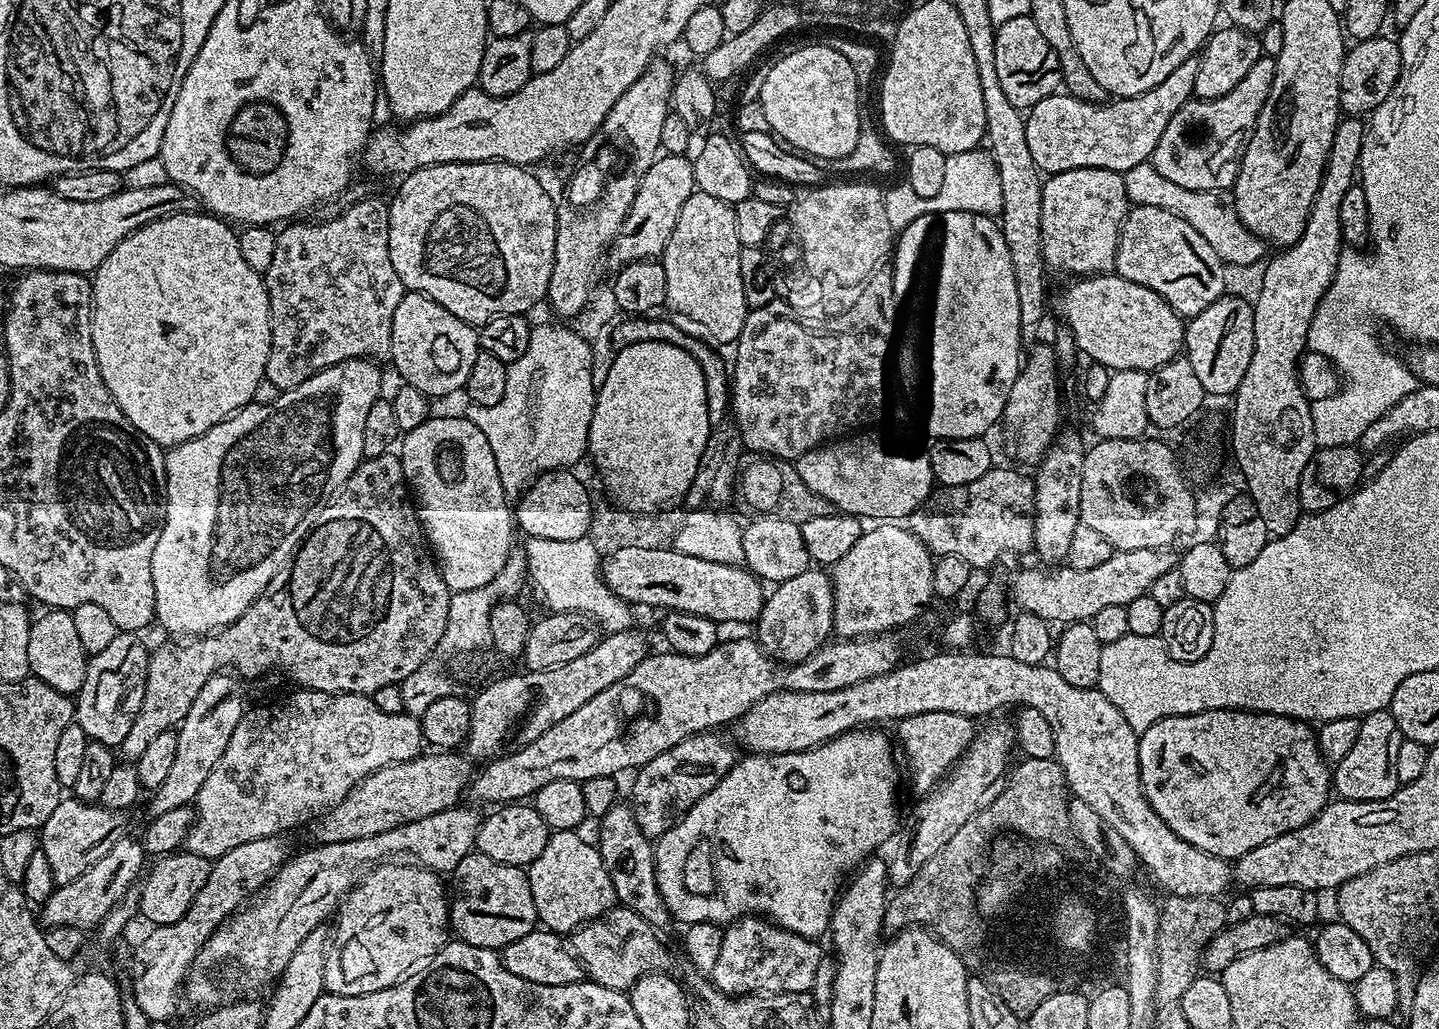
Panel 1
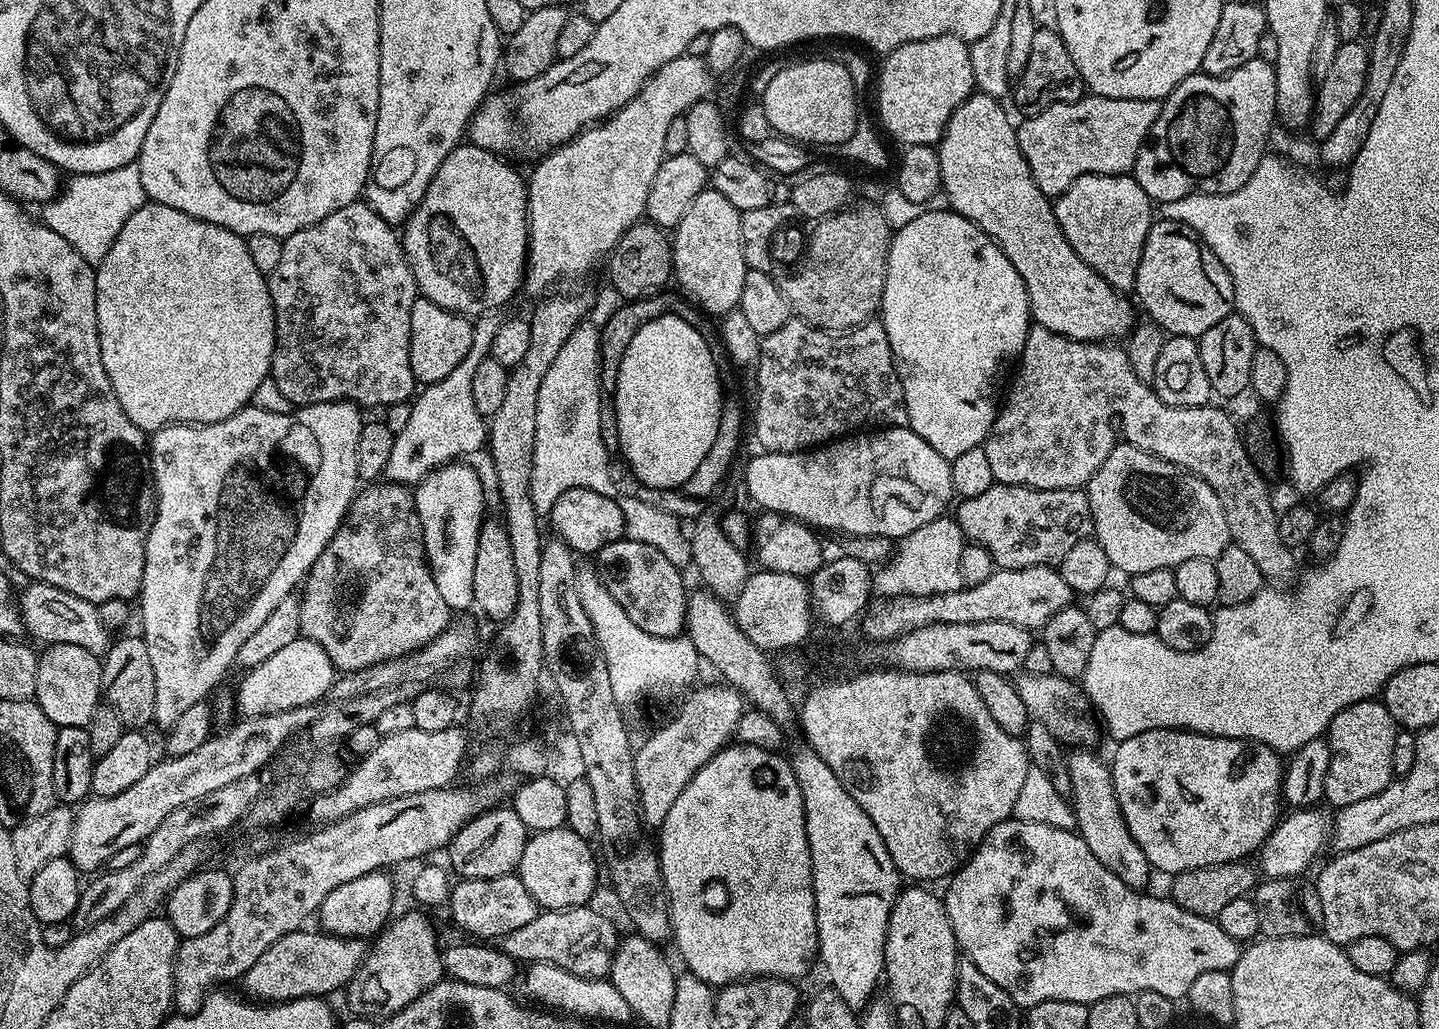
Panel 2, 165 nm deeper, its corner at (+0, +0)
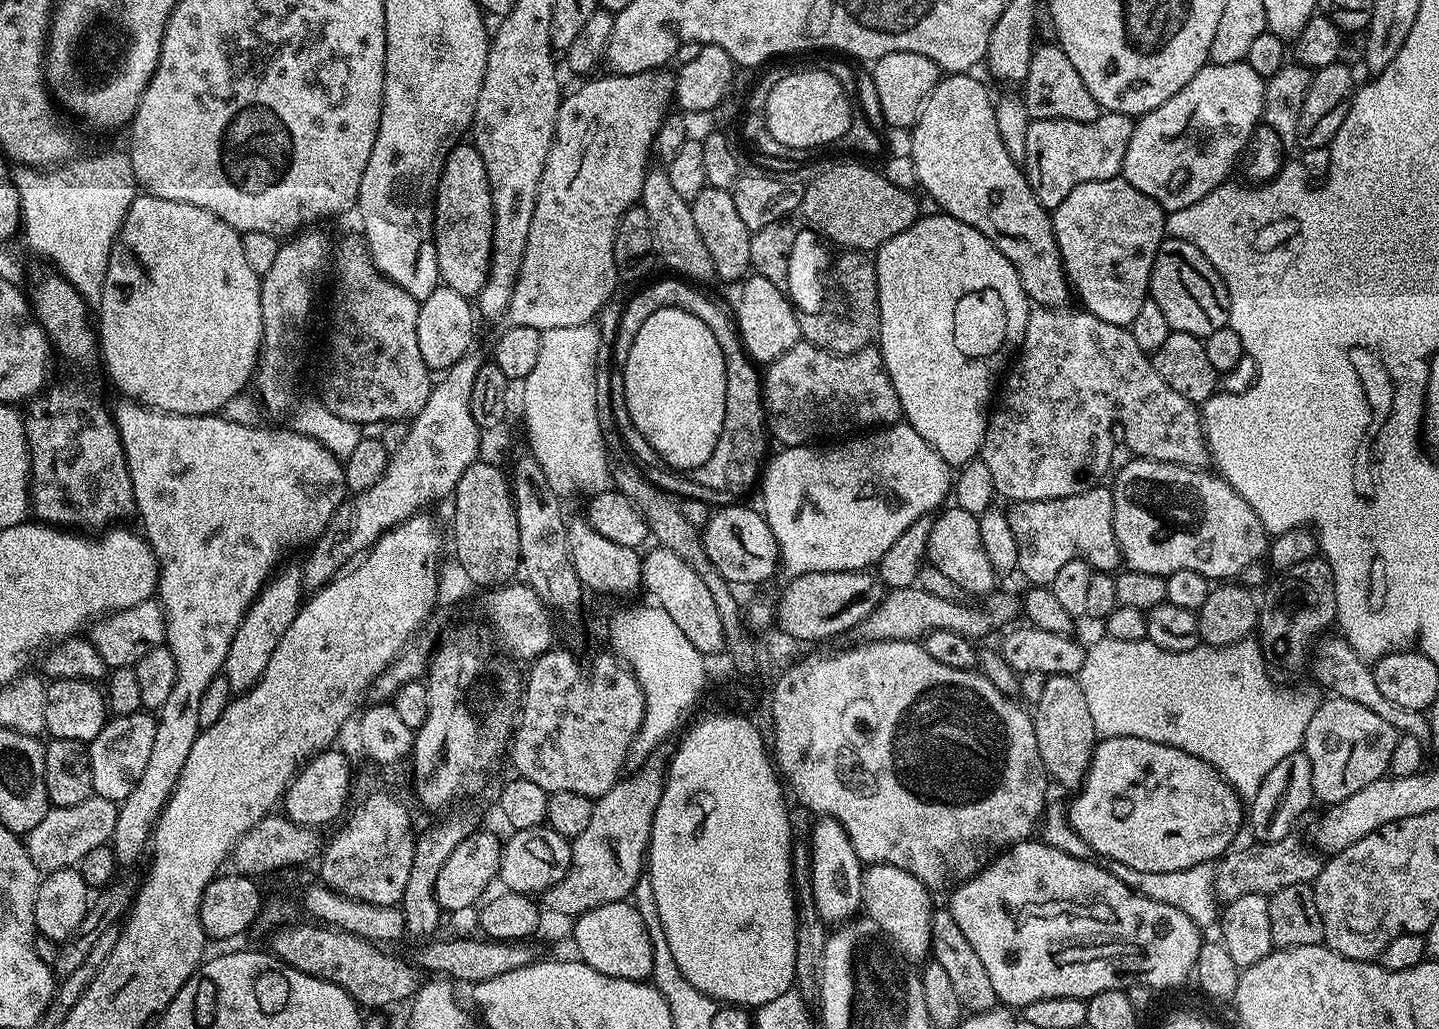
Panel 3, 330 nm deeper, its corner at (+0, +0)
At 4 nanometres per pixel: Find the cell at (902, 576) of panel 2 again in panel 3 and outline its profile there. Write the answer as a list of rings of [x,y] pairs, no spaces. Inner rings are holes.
[[[955,506],[948,507],[932,520],[927,563],[942,570],[951,581],[958,582],[969,597],[983,598],[997,587],[998,577],[994,566],[990,566],[990,558],[982,546],[982,534],[978,534],[980,517]]]

